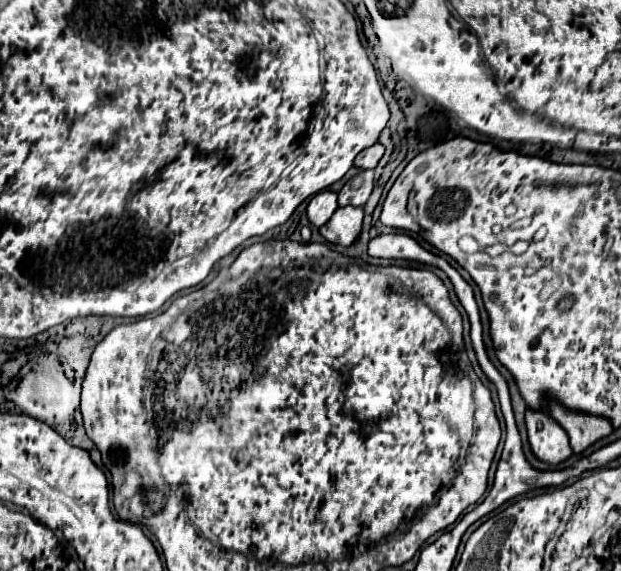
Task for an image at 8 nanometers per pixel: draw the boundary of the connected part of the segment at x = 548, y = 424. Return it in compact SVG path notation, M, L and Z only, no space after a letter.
M527 411L525 421L529 447L539 461L547 465L559 465L571 457L573 451L569 447L569 437L565 429L553 421L551 415Z

